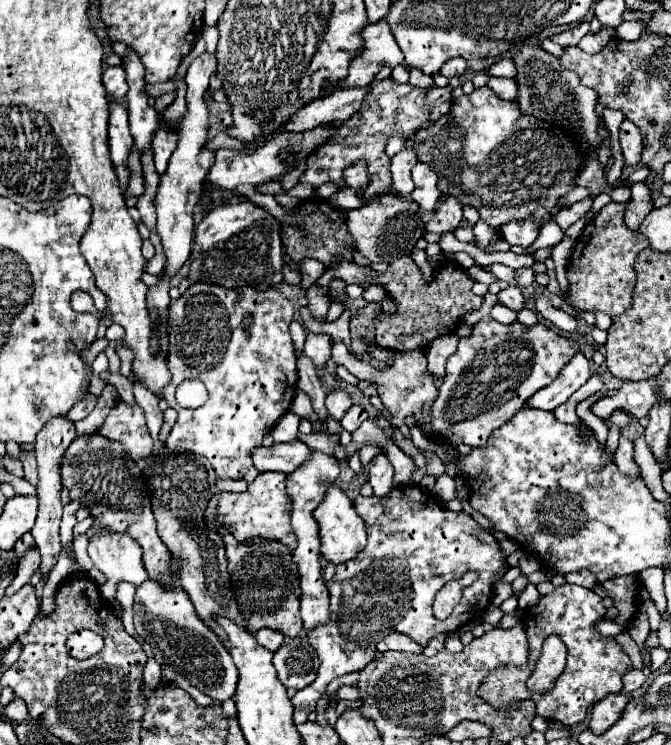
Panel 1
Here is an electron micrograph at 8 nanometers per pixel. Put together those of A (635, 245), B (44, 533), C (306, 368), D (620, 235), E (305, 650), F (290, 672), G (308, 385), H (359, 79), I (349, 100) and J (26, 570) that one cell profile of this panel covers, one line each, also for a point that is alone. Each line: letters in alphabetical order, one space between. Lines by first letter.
A D
B
C G
E F
H
I
J

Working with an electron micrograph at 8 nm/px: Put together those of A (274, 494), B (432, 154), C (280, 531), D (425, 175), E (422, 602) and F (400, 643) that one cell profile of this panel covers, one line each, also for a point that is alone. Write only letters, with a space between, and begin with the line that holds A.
A C
B
D
E
F

